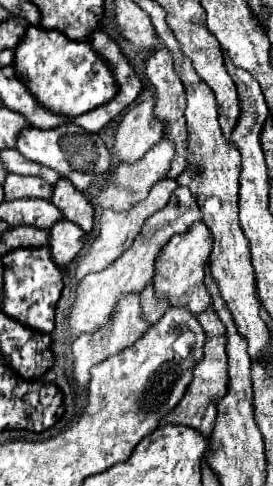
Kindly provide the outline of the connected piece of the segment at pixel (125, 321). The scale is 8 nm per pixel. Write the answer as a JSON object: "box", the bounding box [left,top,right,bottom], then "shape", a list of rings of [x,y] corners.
{"box":[72,294,148,390],"shape":[[[138,294],[136,296],[122,296],[120,304],[116,306],[116,316],[112,316],[112,324],[108,324],[108,328],[100,328],[100,332],[92,332],[92,334],[84,334],[80,336],[80,340],[76,340],[72,344],[72,356],[74,356],[74,380],[78,384],[80,390],[88,388],[90,382],[90,368],[102,360],[106,360],[108,356],[114,356],[118,352],[122,352],[124,348],[132,346],[146,330],[148,330],[148,322],[142,318],[140,312],[140,302],[138,302]]]}

